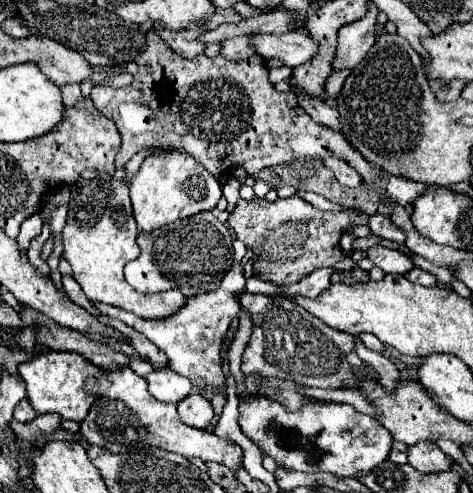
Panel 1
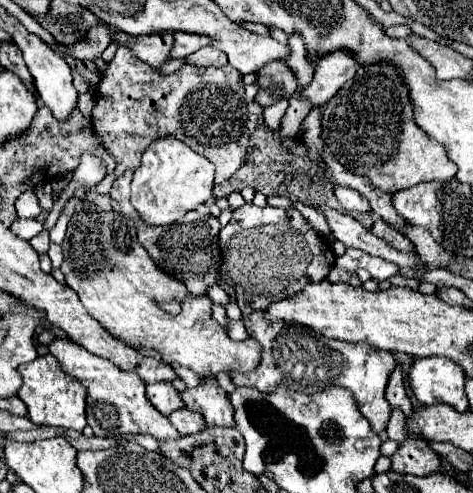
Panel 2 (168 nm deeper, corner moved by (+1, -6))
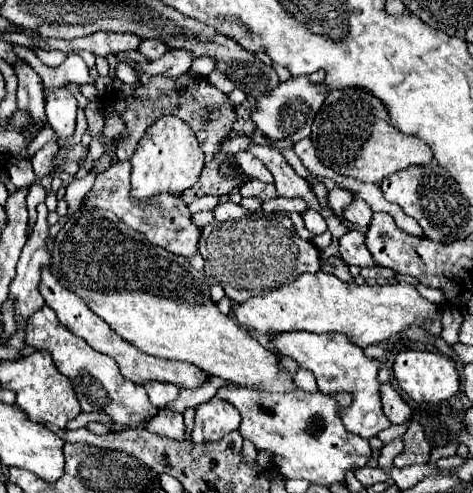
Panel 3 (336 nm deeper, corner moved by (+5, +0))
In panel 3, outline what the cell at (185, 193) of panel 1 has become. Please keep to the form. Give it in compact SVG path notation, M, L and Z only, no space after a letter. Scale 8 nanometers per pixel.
M166 115L154 121L150 129L146 129L144 137L138 141L138 147L130 163L132 163L130 173L132 197L136 201L142 201L164 191L180 195L184 189L192 187L198 181L200 171L204 167L204 153L198 145L198 139L194 137L194 131L178 117Z

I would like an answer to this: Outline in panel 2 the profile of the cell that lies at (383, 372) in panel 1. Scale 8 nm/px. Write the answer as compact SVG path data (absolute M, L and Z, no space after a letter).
M392 409L392 417L388 421L388 427L386 427L386 433L390 439L402 443L406 439L406 433L404 433L404 423L406 423L406 417L400 409Z

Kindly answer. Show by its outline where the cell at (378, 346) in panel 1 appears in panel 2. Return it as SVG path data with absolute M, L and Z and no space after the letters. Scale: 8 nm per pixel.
M396 365L396 367L394 367L394 371L392 371L390 379L388 379L386 399L388 399L388 403L390 403L392 407L400 407L400 409L406 413L406 417L410 415L412 405L410 405L410 401L408 401L408 397L406 397L404 377L402 377L402 369L400 369L400 365Z

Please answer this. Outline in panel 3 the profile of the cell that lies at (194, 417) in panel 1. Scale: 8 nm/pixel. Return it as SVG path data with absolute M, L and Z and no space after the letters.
M160 411L154 419L148 421L146 429L158 433L160 437L170 437L174 441L184 439L184 417L174 411Z

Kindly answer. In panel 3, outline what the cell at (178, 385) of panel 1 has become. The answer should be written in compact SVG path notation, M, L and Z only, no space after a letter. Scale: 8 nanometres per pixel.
M148 381L144 383L144 389L148 393L148 399L154 407L166 407L170 401L174 401L178 397L180 389L174 389L174 385L170 383L162 383L162 381Z

